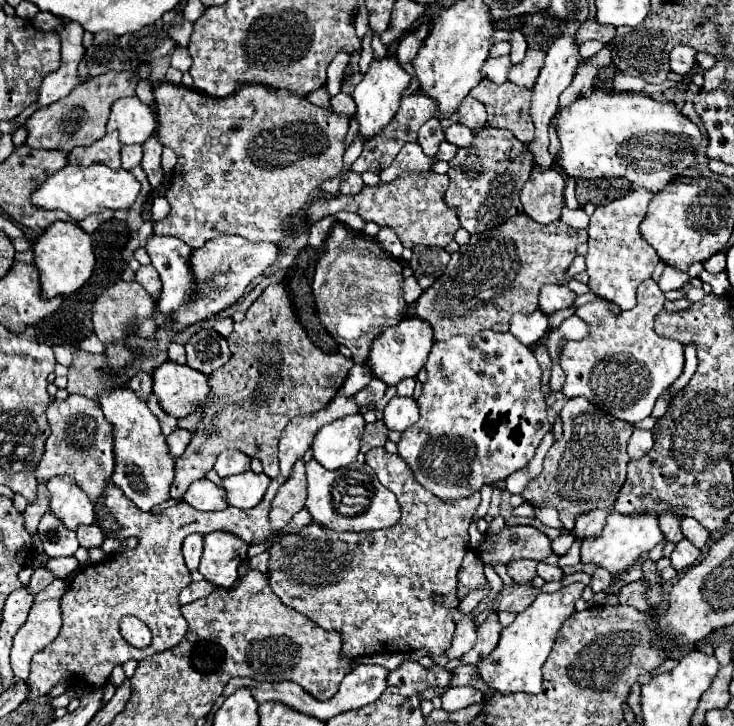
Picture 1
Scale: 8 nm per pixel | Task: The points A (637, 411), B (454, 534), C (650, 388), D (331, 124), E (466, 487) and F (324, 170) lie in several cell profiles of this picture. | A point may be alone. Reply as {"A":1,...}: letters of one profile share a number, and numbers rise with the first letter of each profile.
{"A":1,"B":2,"C":1,"D":3,"E":4,"F":3}

